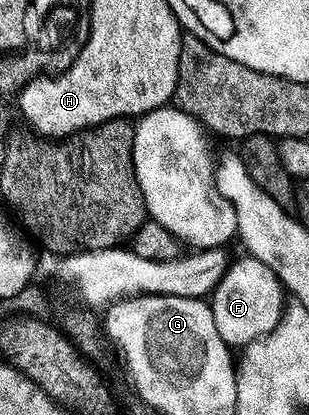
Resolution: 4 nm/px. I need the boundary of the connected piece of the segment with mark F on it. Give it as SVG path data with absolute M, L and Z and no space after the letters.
M243 256L238 262L236 259L211 292L215 328L219 328L219 336L231 348L244 348L256 338L278 329L282 325L281 316L285 314L284 297L284 287L272 266L250 256Z

